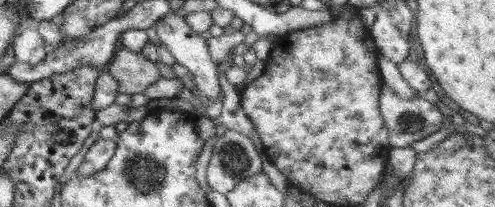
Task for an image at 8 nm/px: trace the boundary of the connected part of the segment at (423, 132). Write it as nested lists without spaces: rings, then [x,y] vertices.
[[[384,81],[380,93],[379,112],[390,130],[389,142],[393,148],[408,148],[443,127],[445,116],[427,99],[401,98]]]

